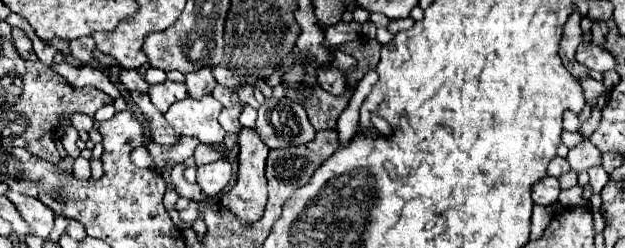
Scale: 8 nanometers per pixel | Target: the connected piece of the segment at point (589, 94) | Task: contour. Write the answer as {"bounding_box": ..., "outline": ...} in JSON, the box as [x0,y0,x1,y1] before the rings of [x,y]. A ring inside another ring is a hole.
{"bounding_box":[579,78,605,106],"outline":[[[581,78],[579,83],[583,89],[585,95],[586,103],[595,106],[597,104],[597,99],[605,91],[605,86],[601,81],[596,81],[592,78]]]}

